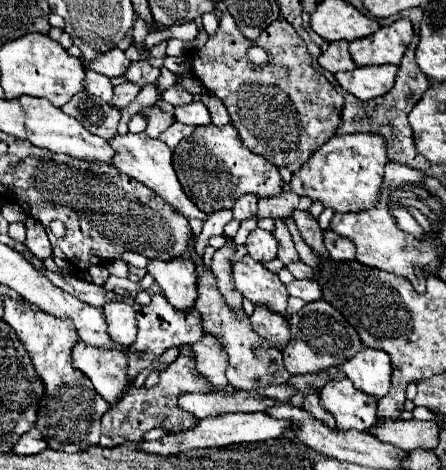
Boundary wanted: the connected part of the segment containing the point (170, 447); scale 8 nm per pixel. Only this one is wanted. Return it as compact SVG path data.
M255 412L255 414L229 414L229 416L217 416L217 418L205 418L197 424L197 428L183 432L183 434L165 434L161 440L155 442L141 442L145 452L153 454L181 454L189 452L193 448L219 448L219 446L229 446L229 444L239 444L239 442L263 442L271 438L279 438L285 430L291 428L289 420L277 420L265 412Z

